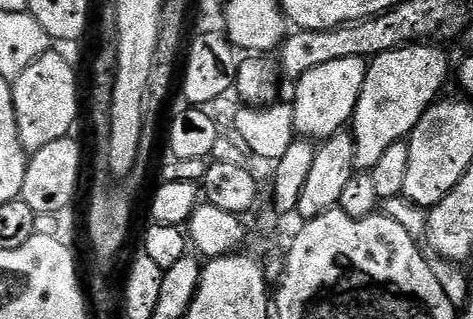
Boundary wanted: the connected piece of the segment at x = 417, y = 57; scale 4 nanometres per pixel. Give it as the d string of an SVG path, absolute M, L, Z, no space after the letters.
M410 45L379 53L368 60L367 77L359 93L359 101L353 110L351 130L355 141L355 161L362 172L372 172L373 166L391 149L391 145L408 140L409 134L419 125L423 113L438 102L441 86L449 75L449 59L437 45Z

